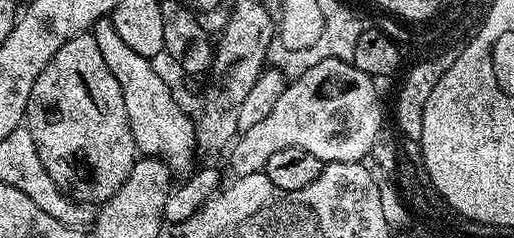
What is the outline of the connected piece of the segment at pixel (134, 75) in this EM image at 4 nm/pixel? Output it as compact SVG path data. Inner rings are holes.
M106 18L98 20L91 29L95 42L99 42L99 50L103 53L103 62L107 62L107 70L115 74L115 82L123 90L123 102L127 106L127 122L131 126L131 134L135 138L135 146L141 156L154 156L157 160L162 160L169 167L170 173L188 173L194 167L193 156L198 155L197 151L197 130L194 117L188 116L181 109L181 104L177 101L175 93L169 89L169 84L153 69L154 61L143 54L135 54L119 34L115 34L115 26L112 19Z

